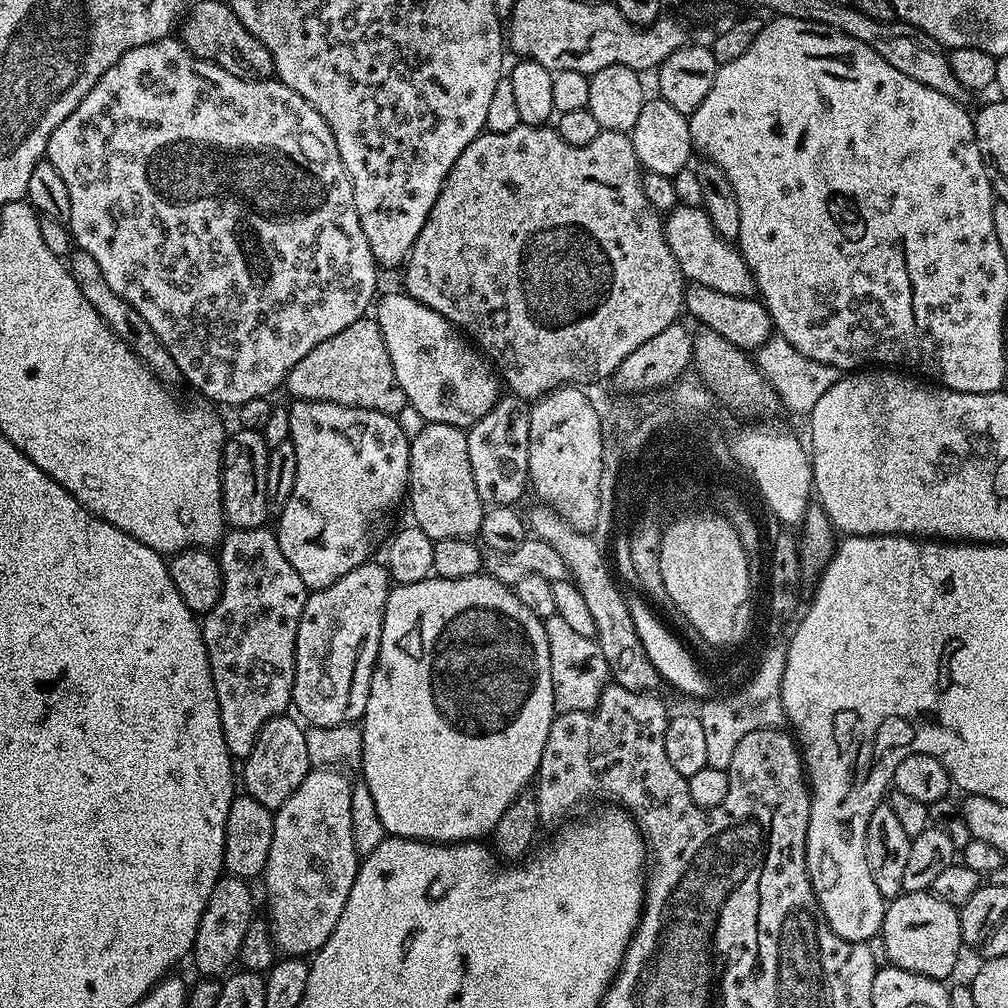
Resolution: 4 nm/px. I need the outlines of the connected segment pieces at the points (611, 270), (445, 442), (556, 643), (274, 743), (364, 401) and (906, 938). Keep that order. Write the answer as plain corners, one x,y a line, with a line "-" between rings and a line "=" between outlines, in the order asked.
519,124
514,130
505,132
484,130
470,142
470,146
462,150
447,178
441,183
438,198
432,204
422,230
409,247
403,268
403,291
410,298
422,302
422,306
430,306
430,310
442,314
442,318
456,325
491,361
507,391
525,402
535,402
562,384
589,386
611,377
616,367
630,354
634,354
642,342
654,338
654,334
662,334
666,326
677,323
679,316
676,315
681,315
686,287
678,262
664,237
661,213
650,206
650,198
646,198
644,193
642,169
634,154
631,135
627,132
601,130
594,142
586,142
586,146
570,146
570,142
563,140
555,127
542,124
=
425,423
420,433
411,437
408,445
408,491
406,500
412,503
415,527
422,530
432,541
442,538
472,538
482,526
486,505
474,486
474,474
470,471
470,450
466,450
467,431
449,424
=
558,614
544,621
544,629
550,642
551,685
556,712
588,712
596,706
610,680
601,648
593,637
576,633
=
291,715
275,716
262,726
254,742
254,750
243,757
244,788
243,791
254,797
262,806
277,810
280,808
310,771
310,761
306,750
306,731
300,728
299,719
291,720
=
365,318
338,330
334,338
318,342
302,362
290,370
286,389
300,402
323,402
350,406
353,410
381,412
395,417
408,404
402,386
394,375
390,354
386,354
386,342
375,319
=
931,891
904,892
885,907
882,941
893,965
914,974
929,976
941,982
960,960
960,913
953,905
942,902

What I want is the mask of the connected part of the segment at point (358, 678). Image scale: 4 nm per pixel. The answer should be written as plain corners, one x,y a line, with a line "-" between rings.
369,562
344,572
342,578
338,578
330,586
315,589
309,595
302,610
302,618
298,622
292,704
301,712
299,715
305,721
309,720
307,723
311,727
333,728
363,721
366,702
370,698
370,682
382,642
382,618
386,610
389,587
387,567
383,563

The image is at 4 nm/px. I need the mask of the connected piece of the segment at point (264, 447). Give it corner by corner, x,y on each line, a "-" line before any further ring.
254,428
235,429
236,433
229,435
224,441
224,459
220,466
220,489
222,490
222,504
224,518
229,529
263,528
269,522
270,509
266,494
266,466
268,465
269,446
264,440
263,431

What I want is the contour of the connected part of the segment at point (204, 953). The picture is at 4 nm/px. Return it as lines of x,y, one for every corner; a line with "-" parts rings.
224,874
214,886
214,894
210,894
210,902
206,906
206,910
202,914
202,922
198,926
196,945
192,947
190,953
191,959
196,959
196,968
200,971
201,977
223,977
233,967
231,964
237,963
242,938
246,938
246,930
254,919
252,892
248,889
248,884
247,879

